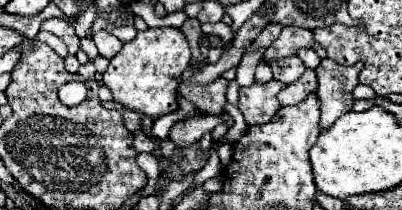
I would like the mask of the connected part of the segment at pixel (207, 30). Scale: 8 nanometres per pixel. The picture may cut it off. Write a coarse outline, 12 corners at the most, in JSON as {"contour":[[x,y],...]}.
{"contour":[[223,22],[203,24],[203,34],[221,38],[223,44],[229,42],[233,34]]}

